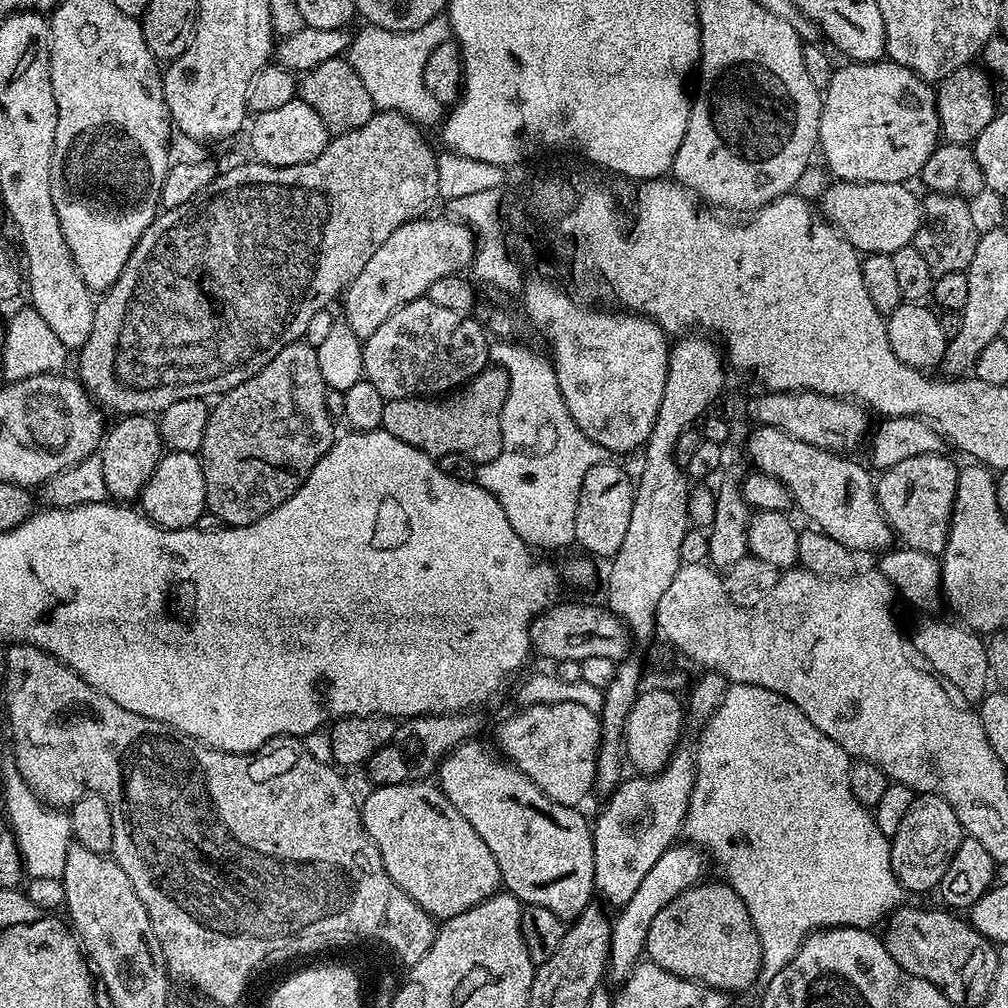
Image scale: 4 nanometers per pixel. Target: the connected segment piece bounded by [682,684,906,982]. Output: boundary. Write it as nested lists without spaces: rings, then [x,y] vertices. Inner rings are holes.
[[[731,684],[728,687],[726,694],[723,696],[722,702],[715,709],[708,720],[703,725],[703,732],[698,740],[698,746],[695,745],[694,755],[696,758],[696,774],[695,784],[692,787],[692,797],[688,803],[688,817],[684,820],[684,827],[682,829],[682,836],[685,841],[691,842],[693,845],[699,846],[709,857],[712,856],[718,863],[724,867],[727,883],[731,884],[732,889],[738,894],[738,898],[742,898],[742,902],[746,902],[746,910],[750,910],[750,918],[754,922],[754,930],[758,934],[758,942],[762,950],[762,958],[760,959],[760,980],[766,982],[770,978],[774,978],[774,974],[778,974],[778,970],[785,968],[794,958],[794,954],[798,954],[798,950],[802,946],[805,936],[811,932],[818,932],[821,928],[867,928],[871,929],[872,924],[879,925],[889,914],[901,907],[902,898],[905,899],[906,893],[903,886],[898,882],[898,878],[892,873],[890,866],[890,850],[892,849],[889,837],[882,834],[882,830],[878,830],[876,825],[875,815],[869,809],[865,808],[863,804],[859,804],[854,798],[854,792],[850,790],[849,770],[852,765],[852,758],[848,752],[844,751],[842,746],[838,746],[832,739],[828,738],[826,734],[818,730],[816,726],[803,714],[802,710],[798,709],[794,703],[789,699],[782,698],[780,694],[775,694],[772,690],[766,690],[765,687],[750,686],[749,684]]]

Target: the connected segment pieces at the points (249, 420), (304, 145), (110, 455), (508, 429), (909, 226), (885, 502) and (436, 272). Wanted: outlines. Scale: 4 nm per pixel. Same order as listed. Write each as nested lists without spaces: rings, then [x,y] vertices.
[[[297,342],[274,354],[258,374],[223,393],[211,405],[198,455],[206,486],[204,503],[207,511],[220,519],[217,521],[221,525],[241,528],[253,524],[298,491],[310,470],[314,470],[316,463],[338,439],[338,431],[328,413],[328,396],[330,392],[322,378],[322,370],[318,370],[316,349]]]
[[[299,98],[292,99],[284,106],[278,106],[274,110],[266,110],[265,113],[258,113],[254,116],[252,133],[248,140],[252,143],[252,152],[257,161],[261,164],[269,164],[272,168],[285,168],[295,164],[305,164],[328,145],[330,133],[322,118],[306,102]]]
[[[137,414],[117,420],[120,421],[113,428],[111,425],[107,429],[98,455],[109,497],[116,502],[132,502],[143,492],[146,482],[150,482],[150,474],[154,474],[165,447],[160,437],[160,425],[151,415]]]
[[[496,343],[488,349],[489,361],[506,369],[510,378],[506,402],[502,406],[502,450],[498,458],[477,467],[475,483],[494,494],[510,526],[514,526],[514,534],[518,534],[518,538],[525,540],[533,549],[564,548],[576,539],[574,514],[578,510],[582,478],[586,478],[586,470],[609,463],[610,453],[586,438],[574,418],[570,418],[570,410],[566,410],[562,390],[558,390],[558,378],[552,368],[551,359],[544,357],[543,360],[538,353],[531,352],[520,344]]]
[[[836,180],[824,192],[823,219],[861,254],[891,254],[909,247],[922,223],[922,204],[907,183]]]
[[[922,454],[906,458],[906,462],[898,462],[898,466],[890,466],[879,473],[875,481],[876,501],[880,503],[880,510],[892,527],[895,539],[903,547],[922,550],[934,557],[943,553],[948,541],[948,527],[952,525],[952,507],[959,477],[960,468],[948,454]]]
[[[417,218],[408,224],[398,226],[374,255],[370,262],[362,266],[362,274],[354,278],[342,293],[344,300],[343,323],[350,326],[355,336],[367,338],[402,306],[411,300],[427,297],[430,282],[438,282],[438,278],[457,275],[473,263],[476,252],[477,237],[472,228],[455,218],[448,220],[428,220]]]

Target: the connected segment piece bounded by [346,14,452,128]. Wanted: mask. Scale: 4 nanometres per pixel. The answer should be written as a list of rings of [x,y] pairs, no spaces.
[[[447,15],[435,16],[417,30],[388,31],[369,24],[363,27],[356,36],[353,35],[346,59],[365,83],[373,105],[381,111],[402,113],[421,127],[437,127],[443,121],[446,108],[426,87],[425,64],[435,46],[451,39],[451,24]]]

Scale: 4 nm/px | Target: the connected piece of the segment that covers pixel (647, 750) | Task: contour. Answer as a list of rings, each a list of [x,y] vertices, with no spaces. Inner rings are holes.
[[[652,686],[647,690],[637,695],[624,727],[623,755],[641,776],[653,776],[667,766],[681,743],[680,731],[684,728],[684,720],[686,721],[686,708],[681,697],[679,700],[674,693],[668,692],[672,690],[664,686]]]

